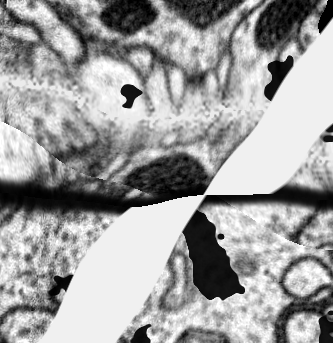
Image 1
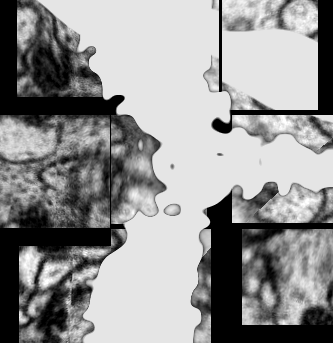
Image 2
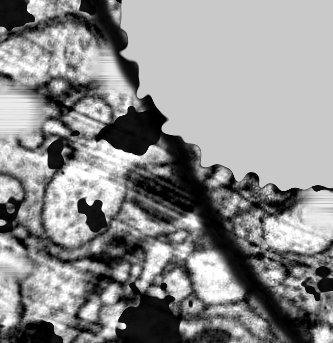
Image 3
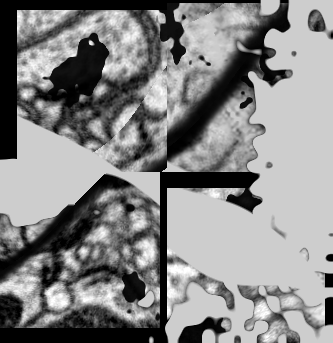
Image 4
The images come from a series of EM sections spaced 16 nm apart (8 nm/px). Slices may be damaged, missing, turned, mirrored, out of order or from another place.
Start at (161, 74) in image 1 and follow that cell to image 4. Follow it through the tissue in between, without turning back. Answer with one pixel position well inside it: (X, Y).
(146, 251)

